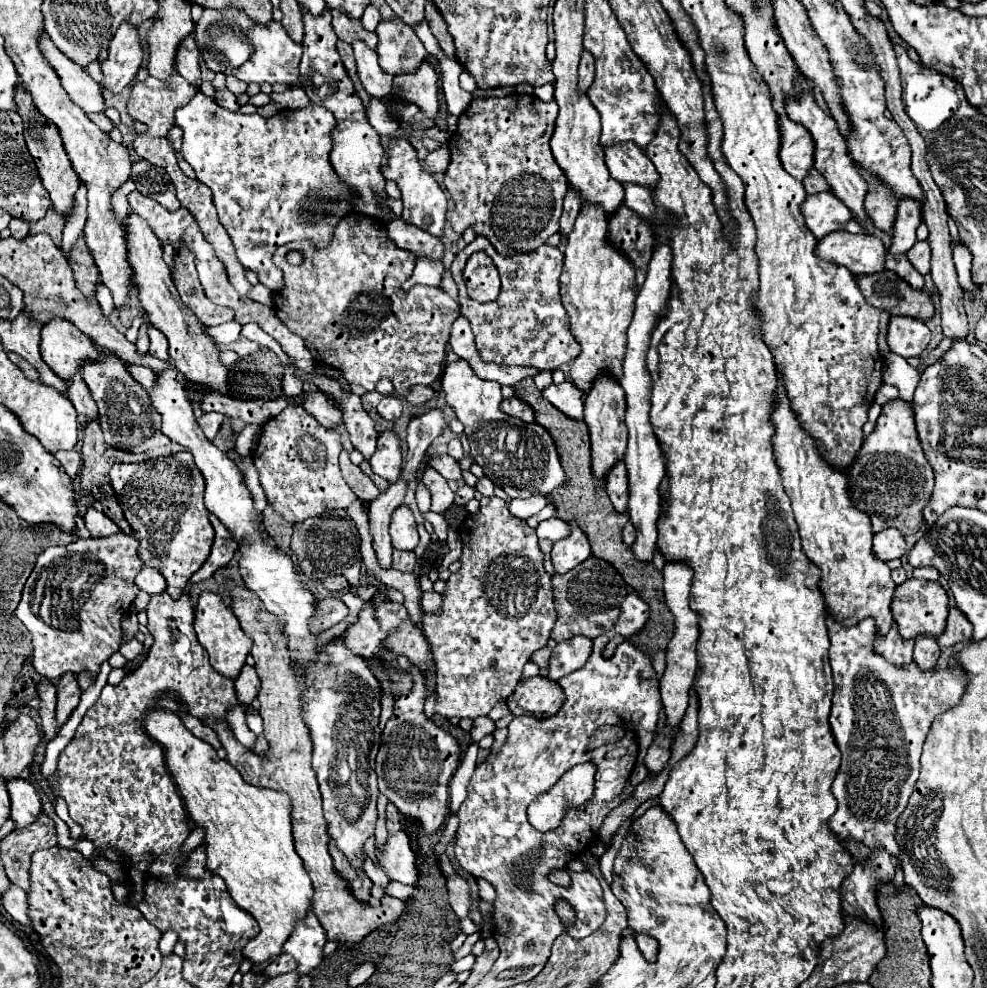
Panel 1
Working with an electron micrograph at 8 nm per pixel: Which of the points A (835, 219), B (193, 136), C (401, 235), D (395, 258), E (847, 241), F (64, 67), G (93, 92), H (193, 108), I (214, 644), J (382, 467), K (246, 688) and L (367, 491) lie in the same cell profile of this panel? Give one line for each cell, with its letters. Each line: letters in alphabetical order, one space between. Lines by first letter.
A
B H
C
D
E
F G
I
J
K
L

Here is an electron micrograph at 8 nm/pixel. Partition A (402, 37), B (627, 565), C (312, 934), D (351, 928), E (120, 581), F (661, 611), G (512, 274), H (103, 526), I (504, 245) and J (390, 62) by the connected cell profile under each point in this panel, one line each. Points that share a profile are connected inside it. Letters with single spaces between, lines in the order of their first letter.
A J
B F
C
D
E
G
H
I

